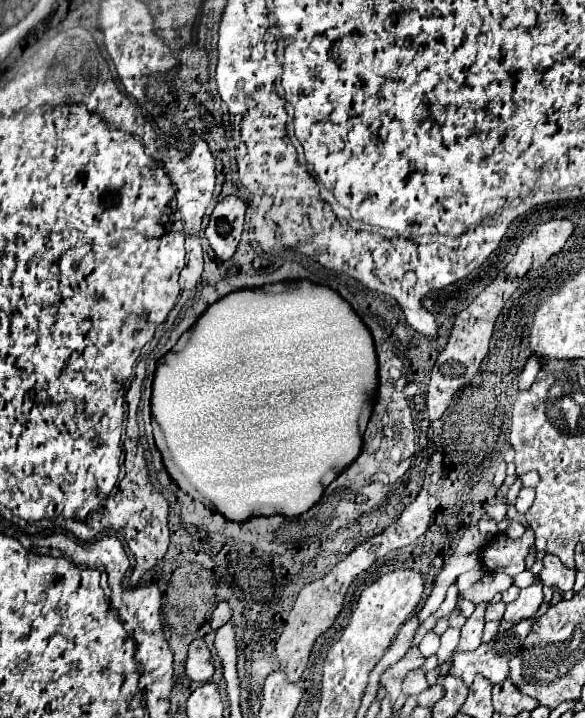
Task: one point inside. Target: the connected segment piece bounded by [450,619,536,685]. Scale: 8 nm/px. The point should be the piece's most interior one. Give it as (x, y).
(491, 659)

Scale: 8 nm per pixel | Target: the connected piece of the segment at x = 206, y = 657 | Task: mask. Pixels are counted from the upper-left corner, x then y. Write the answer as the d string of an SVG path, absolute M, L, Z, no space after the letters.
M204 639L192 641L186 657L186 677L190 681L206 683L212 675L214 675L214 661L212 661L210 649L206 647Z

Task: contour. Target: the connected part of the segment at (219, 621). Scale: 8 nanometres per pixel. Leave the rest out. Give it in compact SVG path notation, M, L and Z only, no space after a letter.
M218 603L216 605L216 609L214 609L214 613L212 613L212 619L210 619L210 627L216 631L218 627L222 627L224 623L228 623L230 621L230 615L232 615L232 611L230 611L230 607L228 607L228 603Z

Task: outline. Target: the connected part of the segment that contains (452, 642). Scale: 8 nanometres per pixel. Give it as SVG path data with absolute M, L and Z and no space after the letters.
M446 629L446 633L440 637L440 647L438 647L438 661L444 663L448 659L448 653L452 653L458 645L458 637L460 637L460 631L458 629Z

